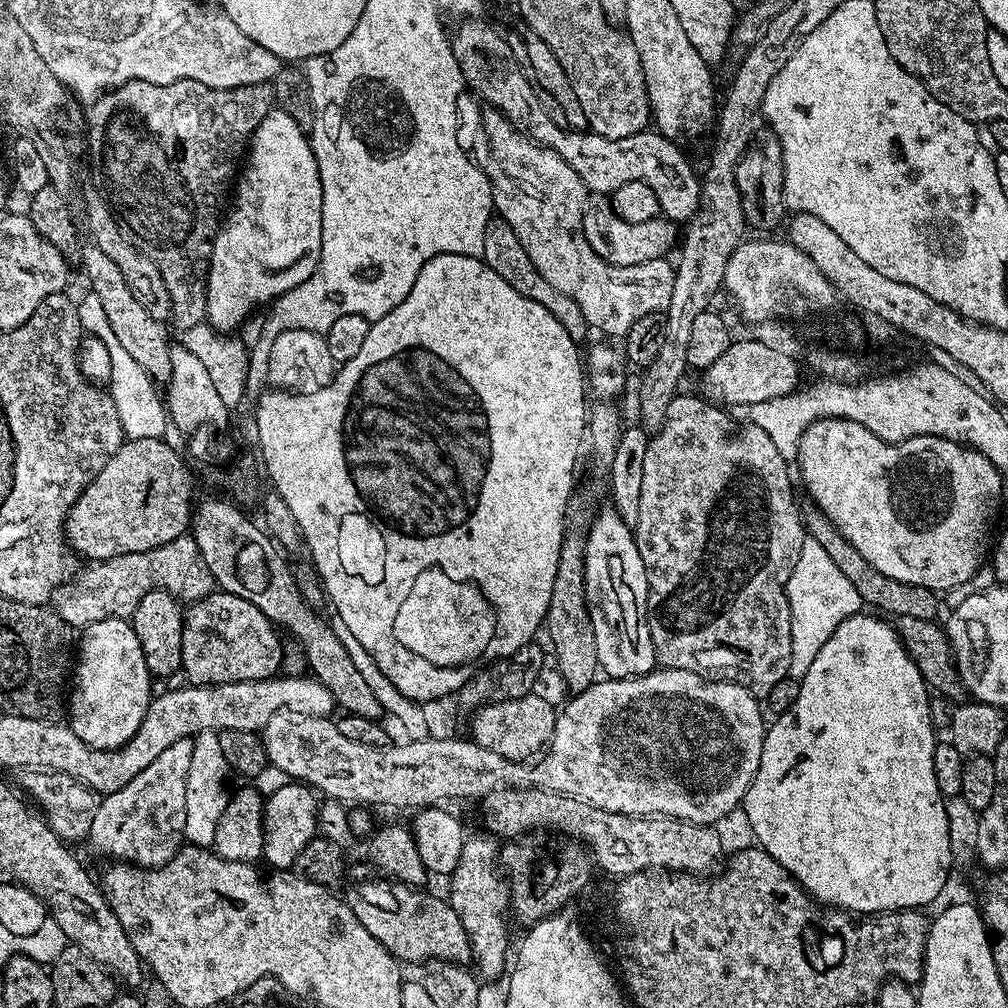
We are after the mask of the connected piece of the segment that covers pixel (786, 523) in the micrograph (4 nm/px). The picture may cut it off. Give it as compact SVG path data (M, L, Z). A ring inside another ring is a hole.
M675 395L669 409L666 410L664 424L655 431L646 446L642 492L634 535L638 554L642 554L642 562L646 566L650 638L654 642L657 665L690 670L699 676L713 676L717 680L727 680L729 684L741 684L745 690L753 694L767 694L777 682L785 680L790 670L792 619L787 587L790 574L794 570L794 562L798 562L802 554L802 542L806 539L805 521L802 519L802 512L796 509L796 504L792 501L792 480L788 477L789 461L778 450L778 446L774 446L774 438L770 438L766 430L758 430L758 426L741 422L736 418L731 420L723 412L723 407L712 404L707 404L696 396Z

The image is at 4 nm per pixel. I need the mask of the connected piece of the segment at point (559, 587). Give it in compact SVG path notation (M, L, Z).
M565 531L562 550L558 558L558 574L554 578L554 590L550 590L550 606L546 617L546 629L548 628L548 640L553 644L554 653L561 671L562 678L567 684L567 691L575 694L584 692L598 679L598 654L594 642L594 626L590 622L588 603L586 602L586 590L584 589L584 537L585 533Z

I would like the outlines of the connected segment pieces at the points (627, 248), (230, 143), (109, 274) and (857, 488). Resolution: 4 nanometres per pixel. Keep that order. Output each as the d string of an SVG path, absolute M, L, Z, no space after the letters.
M604 194L597 195L584 210L584 238L592 251L601 256L607 264L634 266L667 257L669 255L667 252L672 247L675 249L678 244L676 228L677 225L667 218L646 222L624 221L615 215L611 199Z
M131 80L120 88L114 88L105 92L95 104L91 105L88 116L88 152L92 155L92 168L100 179L102 195L108 201L108 207L120 224L122 234L135 248L154 266L158 266L158 274L162 274L162 282L166 282L166 290L172 299L172 314L170 324L177 328L177 333L183 333L192 326L205 323L206 320L206 290L208 289L208 261L212 258L212 241L216 239L218 221L221 219L220 207L224 204L224 195L229 195L234 181L238 176L238 169L242 164L242 157L249 147L252 131L266 118L268 112L273 111L274 97L271 83L262 84L251 88L250 86L238 86L237 88L211 88L202 86L202 82L193 80L179 80L173 84L151 84L141 80Z
M88 242L83 245L82 257L84 256L84 272L88 275L88 284L93 295L96 295L98 302L102 302L102 310L106 313L106 322L110 322L110 330L114 330L114 338L122 342L122 350L146 370L146 374L157 385L164 386L170 381L170 354L173 347L168 344L168 336L164 333L165 325L159 320L150 318L146 314L146 306L130 294L130 286L126 286L126 278L122 278L122 273L118 271L118 266L114 266L98 246Z
M826 418L815 420L806 429L800 439L800 445L794 457L795 463L800 463L800 476L804 479L804 488L808 496L817 504L818 512L825 515L840 532L842 538L850 542L858 554L866 558L866 562L874 570L881 571L887 578L897 579L898 582L921 584L937 594L947 593L954 586L962 586L985 563L990 552L990 536L988 540L988 523L996 516L1000 508L1000 495L1004 492L1004 480L1001 469L992 464L990 458L971 447L956 444L946 438L934 436L916 436L899 444L889 444L878 438L866 426L862 426L853 420L842 418Z

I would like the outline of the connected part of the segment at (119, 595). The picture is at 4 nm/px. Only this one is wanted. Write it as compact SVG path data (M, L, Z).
M190 534L174 538L174 542L166 542L157 548L151 548L138 554L126 554L118 558L101 560L88 566L88 569L77 571L67 584L61 584L52 594L51 607L72 628L83 630L89 628L94 622L102 622L110 618L128 620L138 610L138 602L146 594L155 591L168 592L181 602L193 602L210 595L214 591L214 581L202 554Z

